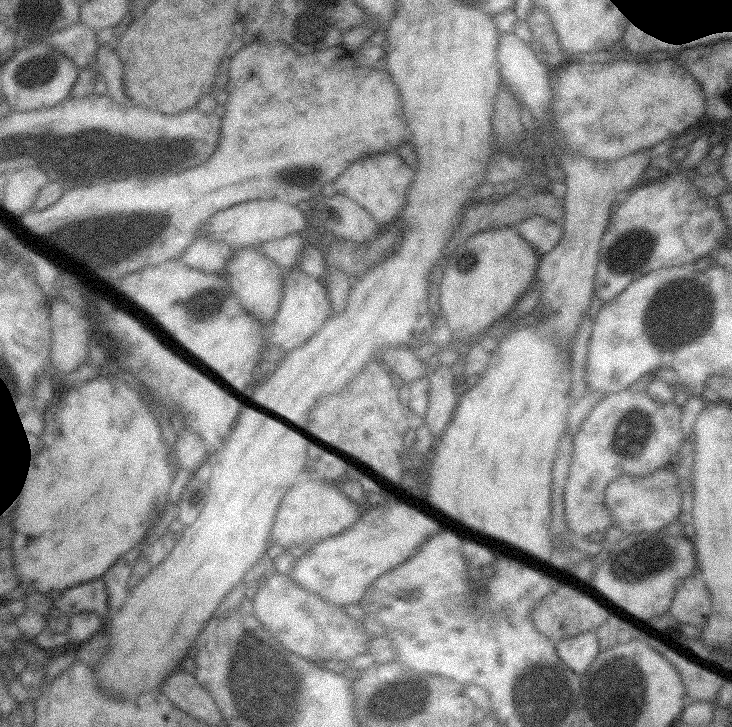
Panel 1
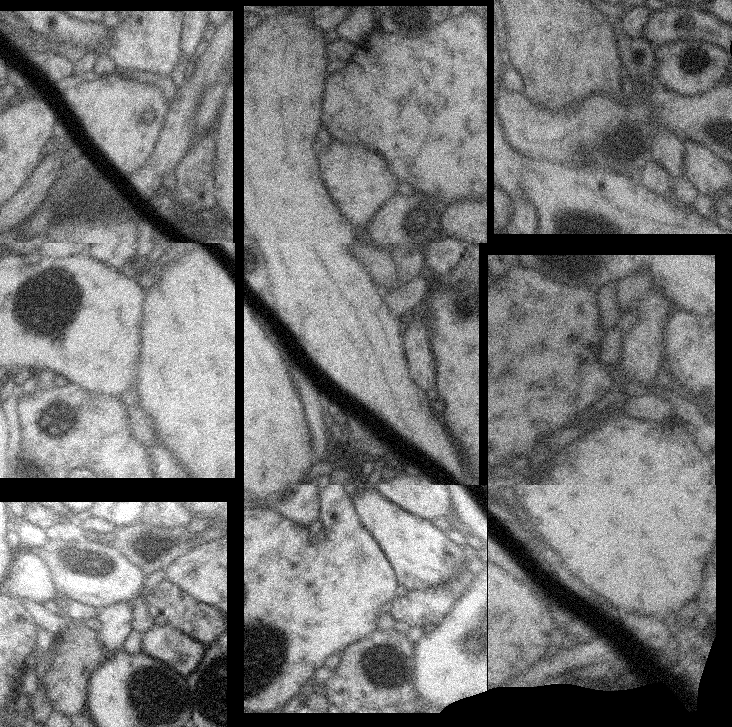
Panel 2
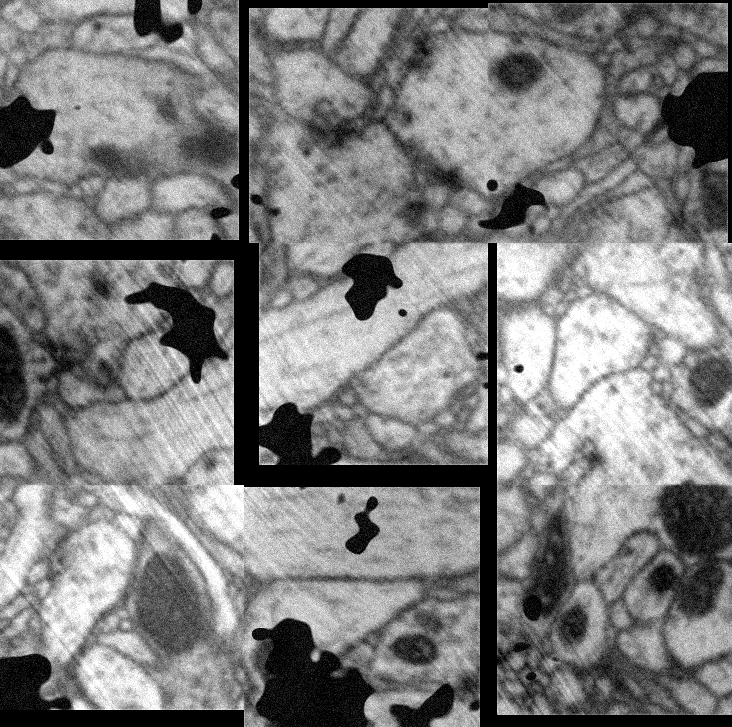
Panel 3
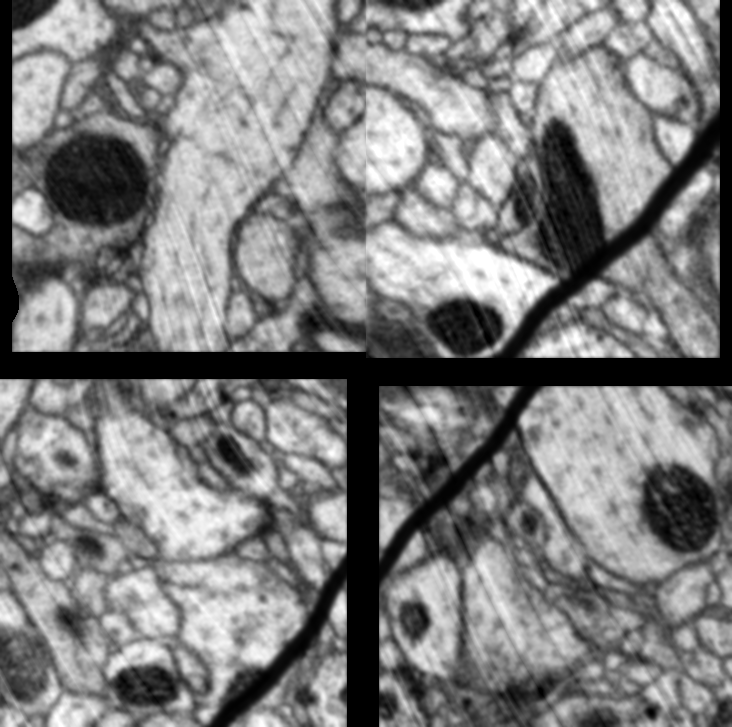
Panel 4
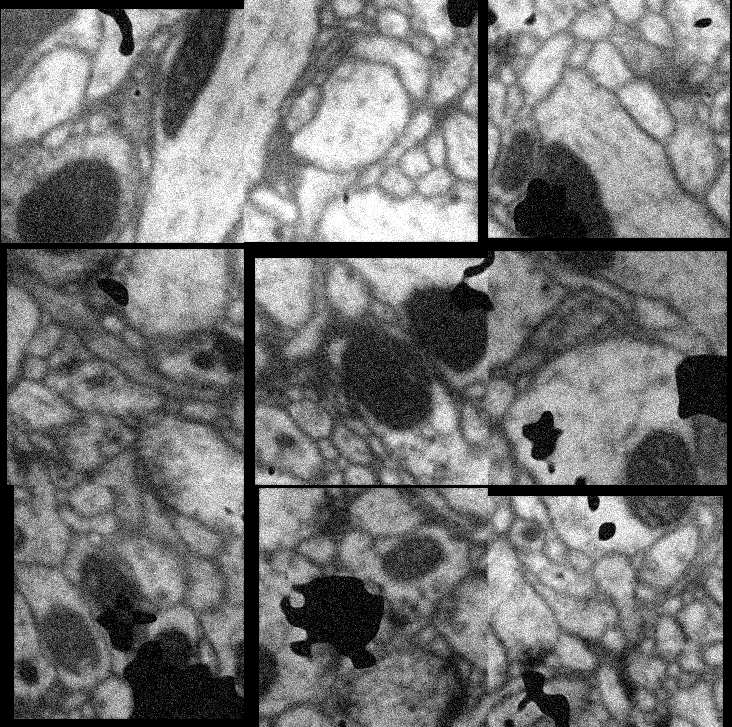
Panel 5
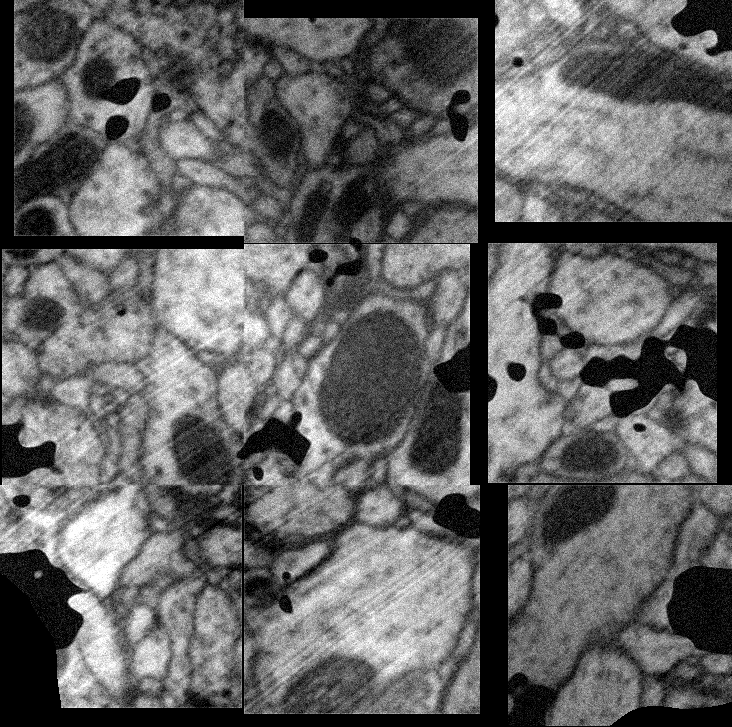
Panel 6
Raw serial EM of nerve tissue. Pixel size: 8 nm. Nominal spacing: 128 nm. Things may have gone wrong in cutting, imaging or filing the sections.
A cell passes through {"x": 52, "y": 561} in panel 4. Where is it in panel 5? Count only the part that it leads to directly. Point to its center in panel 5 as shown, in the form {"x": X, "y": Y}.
{"x": 92, "y": 497}

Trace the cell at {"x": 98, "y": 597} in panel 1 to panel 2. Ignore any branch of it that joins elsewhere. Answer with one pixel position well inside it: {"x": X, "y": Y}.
{"x": 650, "y": 633}

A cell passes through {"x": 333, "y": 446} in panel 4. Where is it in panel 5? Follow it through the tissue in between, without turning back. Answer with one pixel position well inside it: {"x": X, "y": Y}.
{"x": 354, "y": 449}

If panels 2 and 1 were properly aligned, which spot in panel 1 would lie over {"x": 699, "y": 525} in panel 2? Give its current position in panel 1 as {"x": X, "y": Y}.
{"x": 47, "y": 504}

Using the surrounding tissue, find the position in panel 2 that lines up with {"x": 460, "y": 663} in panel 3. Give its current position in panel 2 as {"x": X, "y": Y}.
{"x": 48, "y": 454}

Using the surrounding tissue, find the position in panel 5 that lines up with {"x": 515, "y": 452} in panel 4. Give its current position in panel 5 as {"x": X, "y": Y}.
{"x": 514, "y": 478}

